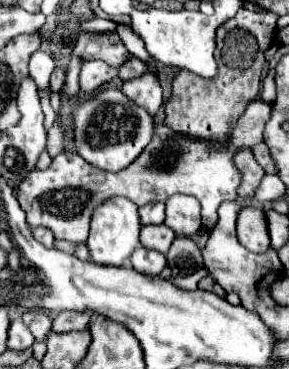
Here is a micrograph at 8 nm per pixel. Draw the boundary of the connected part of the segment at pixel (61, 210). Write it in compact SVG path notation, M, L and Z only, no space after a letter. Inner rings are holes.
M255 99L255 105L247 105L251 109L245 109L245 113L239 117L237 125L231 131L231 137L227 143L207 143L207 141L195 141L193 137L183 137L183 133L173 133L165 123L155 127L153 139L143 149L143 153L119 173L103 173L101 169L95 169L93 165L87 165L77 153L63 151L59 153L51 165L45 171L31 171L27 179L19 185L17 197L19 205L27 213L27 223L31 227L45 225L53 229L55 239L67 239L75 243L87 241L87 229L89 219L95 207L99 207L109 197L123 195L131 199L137 207L153 203L153 201L167 201L173 193L185 193L193 195L201 203L201 229L199 235L209 233L218 221L219 205L223 201L235 201L237 189L241 185L241 173L235 169L233 157L239 149L251 147L263 141L263 129L265 123L271 117L271 105L267 107L265 101ZM71 191L71 205L65 203L65 195ZM75 191L87 191L91 199L87 205L77 211L73 207L73 193Z

